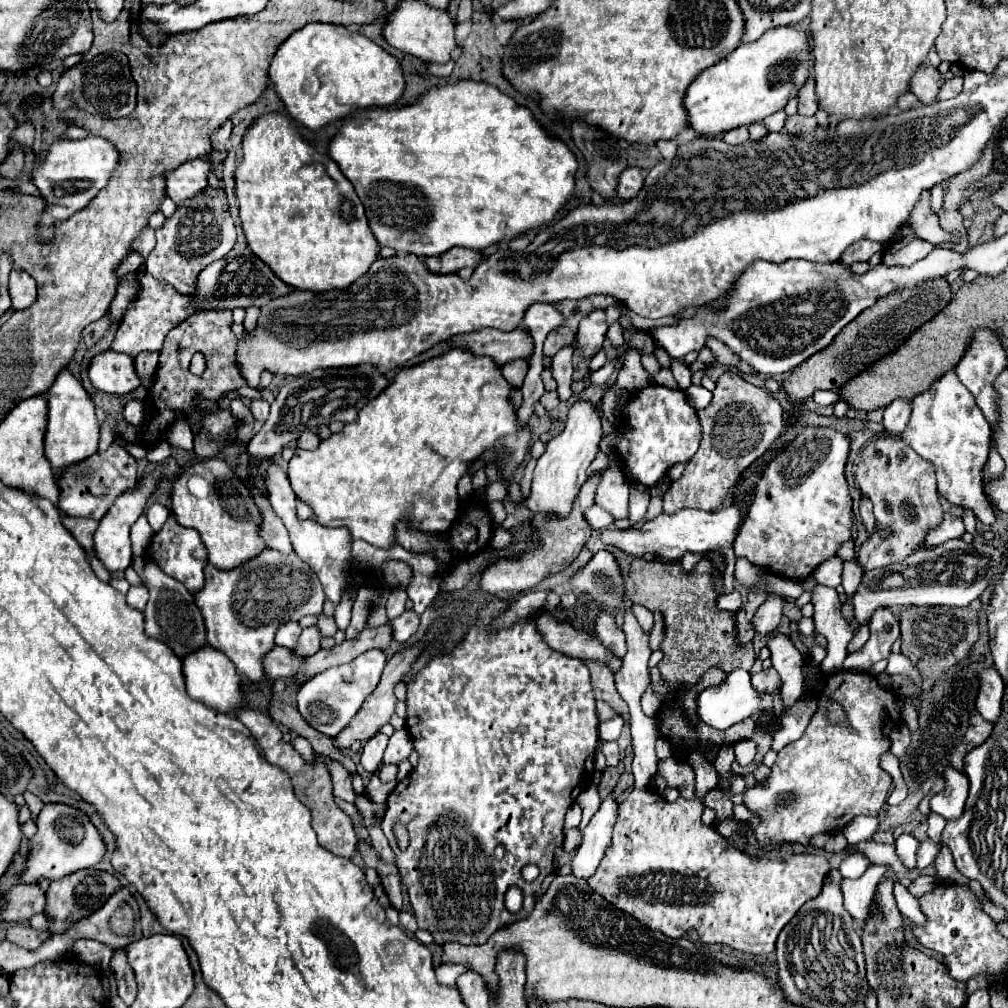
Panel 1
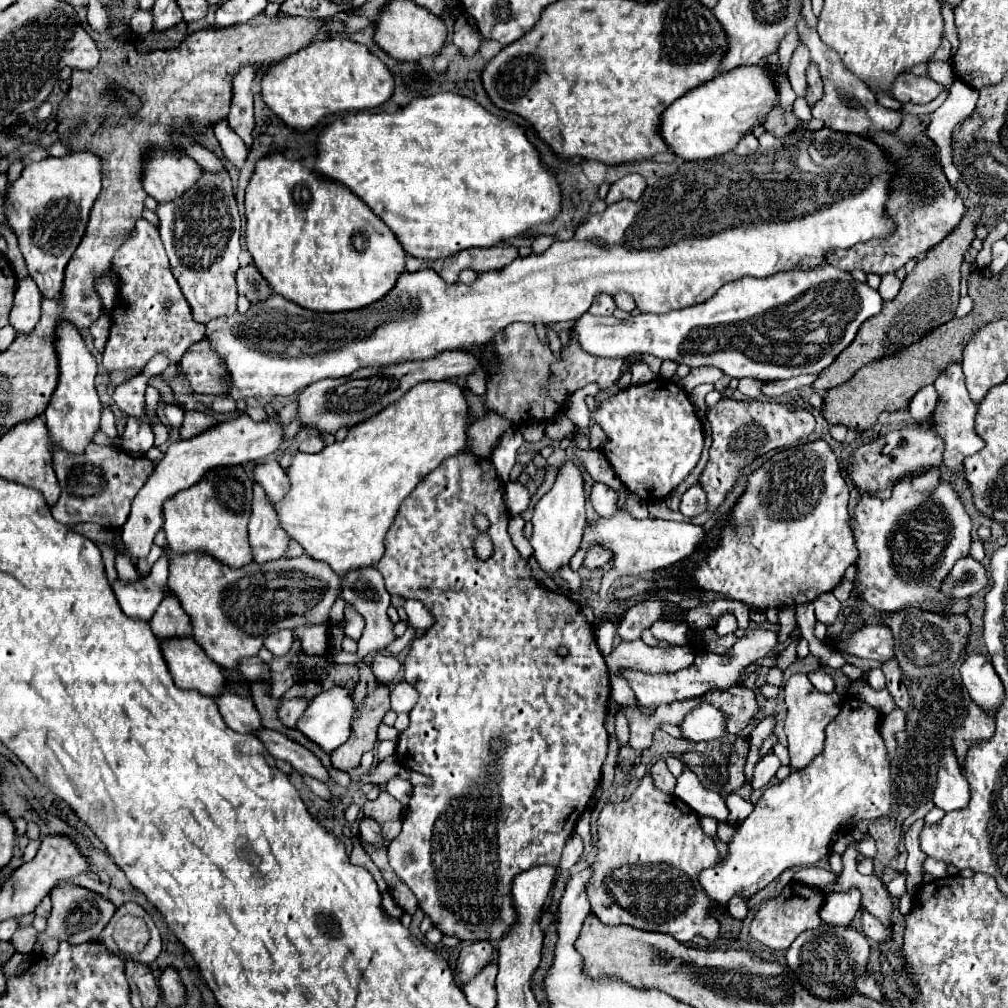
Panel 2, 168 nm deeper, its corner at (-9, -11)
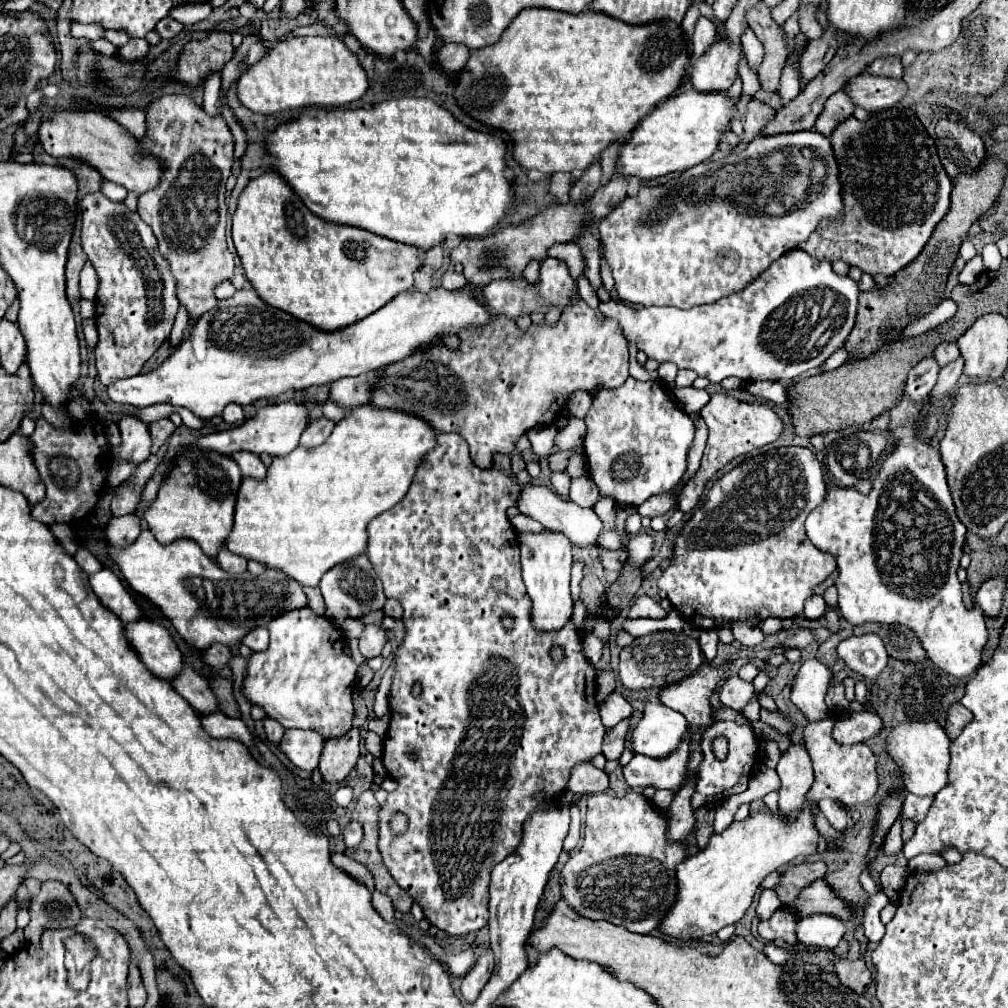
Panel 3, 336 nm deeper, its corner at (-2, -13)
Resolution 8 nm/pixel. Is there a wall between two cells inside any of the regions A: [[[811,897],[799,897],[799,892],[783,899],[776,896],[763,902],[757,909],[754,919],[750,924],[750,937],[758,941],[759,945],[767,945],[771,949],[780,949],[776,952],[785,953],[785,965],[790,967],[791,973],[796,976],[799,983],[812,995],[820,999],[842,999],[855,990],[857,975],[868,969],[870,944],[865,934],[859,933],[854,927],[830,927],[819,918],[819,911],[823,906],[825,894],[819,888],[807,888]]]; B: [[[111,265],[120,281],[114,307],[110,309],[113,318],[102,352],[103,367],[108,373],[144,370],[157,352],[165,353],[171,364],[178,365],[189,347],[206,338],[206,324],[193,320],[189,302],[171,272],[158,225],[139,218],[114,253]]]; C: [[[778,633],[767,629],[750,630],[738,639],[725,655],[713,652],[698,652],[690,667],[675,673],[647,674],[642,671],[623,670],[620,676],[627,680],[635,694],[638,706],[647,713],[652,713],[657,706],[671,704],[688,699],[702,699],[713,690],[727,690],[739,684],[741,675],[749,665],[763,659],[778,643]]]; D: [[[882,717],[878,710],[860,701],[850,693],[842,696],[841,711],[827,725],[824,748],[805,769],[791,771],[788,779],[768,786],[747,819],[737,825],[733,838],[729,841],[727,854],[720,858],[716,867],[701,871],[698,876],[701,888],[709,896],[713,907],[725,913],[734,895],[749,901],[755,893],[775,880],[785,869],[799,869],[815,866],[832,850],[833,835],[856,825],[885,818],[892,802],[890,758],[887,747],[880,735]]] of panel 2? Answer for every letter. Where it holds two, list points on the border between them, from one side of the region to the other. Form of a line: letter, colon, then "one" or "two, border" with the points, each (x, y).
A: two, border (822, 922), (815, 928), (805, 930), (784, 952)
B: one
C: one
D: one

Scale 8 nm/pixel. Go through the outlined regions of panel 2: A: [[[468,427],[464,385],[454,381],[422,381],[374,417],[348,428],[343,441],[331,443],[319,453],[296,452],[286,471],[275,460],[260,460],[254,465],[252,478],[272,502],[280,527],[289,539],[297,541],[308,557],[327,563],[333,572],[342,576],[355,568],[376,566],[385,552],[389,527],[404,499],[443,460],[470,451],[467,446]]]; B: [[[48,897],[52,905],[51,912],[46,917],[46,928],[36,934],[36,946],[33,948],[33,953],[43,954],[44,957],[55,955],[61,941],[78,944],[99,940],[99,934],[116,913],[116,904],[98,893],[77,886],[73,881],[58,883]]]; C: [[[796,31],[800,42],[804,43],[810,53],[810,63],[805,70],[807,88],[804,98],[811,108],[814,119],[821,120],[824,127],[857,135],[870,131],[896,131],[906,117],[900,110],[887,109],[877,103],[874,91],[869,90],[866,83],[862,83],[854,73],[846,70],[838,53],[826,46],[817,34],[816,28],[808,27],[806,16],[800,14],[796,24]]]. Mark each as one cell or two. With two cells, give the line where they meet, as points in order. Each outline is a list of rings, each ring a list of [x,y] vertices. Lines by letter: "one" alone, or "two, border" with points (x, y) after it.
A: two, border (286, 471), (289, 483), (288, 490), (279, 501), (272, 502)
B: one
C: two, border (810, 62), (819, 71), (823, 92), (818, 99), (809, 104)

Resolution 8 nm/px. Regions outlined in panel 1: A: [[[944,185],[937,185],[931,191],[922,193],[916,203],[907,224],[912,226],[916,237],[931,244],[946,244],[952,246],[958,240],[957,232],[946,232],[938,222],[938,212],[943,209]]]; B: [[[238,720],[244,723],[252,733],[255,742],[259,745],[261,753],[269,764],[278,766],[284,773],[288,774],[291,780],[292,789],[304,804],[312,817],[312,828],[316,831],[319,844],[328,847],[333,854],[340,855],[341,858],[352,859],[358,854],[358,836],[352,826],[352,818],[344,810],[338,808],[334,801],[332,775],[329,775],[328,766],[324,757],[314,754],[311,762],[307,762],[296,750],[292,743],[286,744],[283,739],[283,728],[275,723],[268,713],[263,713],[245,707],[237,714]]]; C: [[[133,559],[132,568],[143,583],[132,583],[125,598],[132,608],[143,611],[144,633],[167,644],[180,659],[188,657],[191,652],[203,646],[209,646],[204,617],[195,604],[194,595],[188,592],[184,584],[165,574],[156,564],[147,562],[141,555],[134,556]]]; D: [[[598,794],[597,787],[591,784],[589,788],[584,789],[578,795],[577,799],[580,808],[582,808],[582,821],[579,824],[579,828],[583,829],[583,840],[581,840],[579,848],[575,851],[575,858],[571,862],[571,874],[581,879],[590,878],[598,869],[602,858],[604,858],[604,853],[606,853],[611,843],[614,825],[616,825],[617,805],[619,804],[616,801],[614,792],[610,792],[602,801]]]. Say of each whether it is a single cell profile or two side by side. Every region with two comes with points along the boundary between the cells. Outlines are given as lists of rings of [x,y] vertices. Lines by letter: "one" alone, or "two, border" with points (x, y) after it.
A: two, border (930, 191), (929, 209), (937, 214)
B: one
C: two, border (143, 582), (148, 593), (147, 603), (143, 610)
D: two, border (601, 801), (597, 810), (582, 828)

